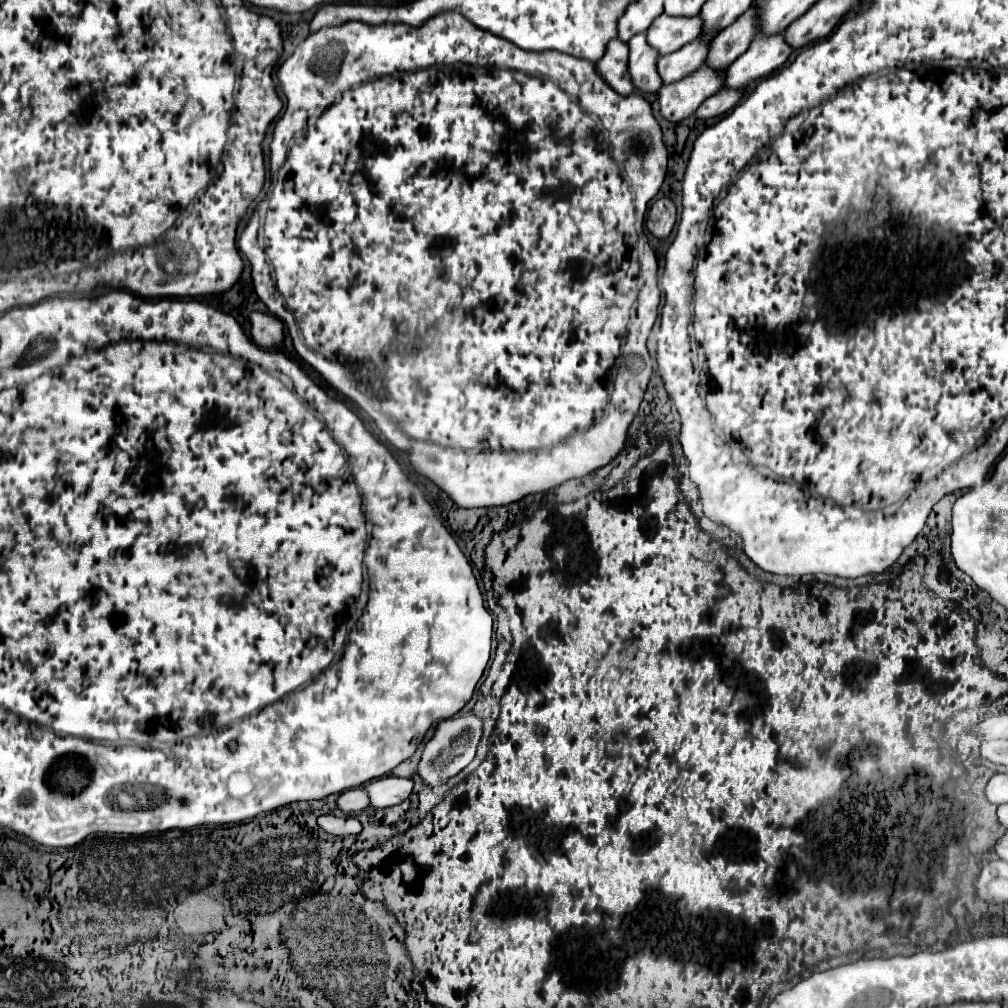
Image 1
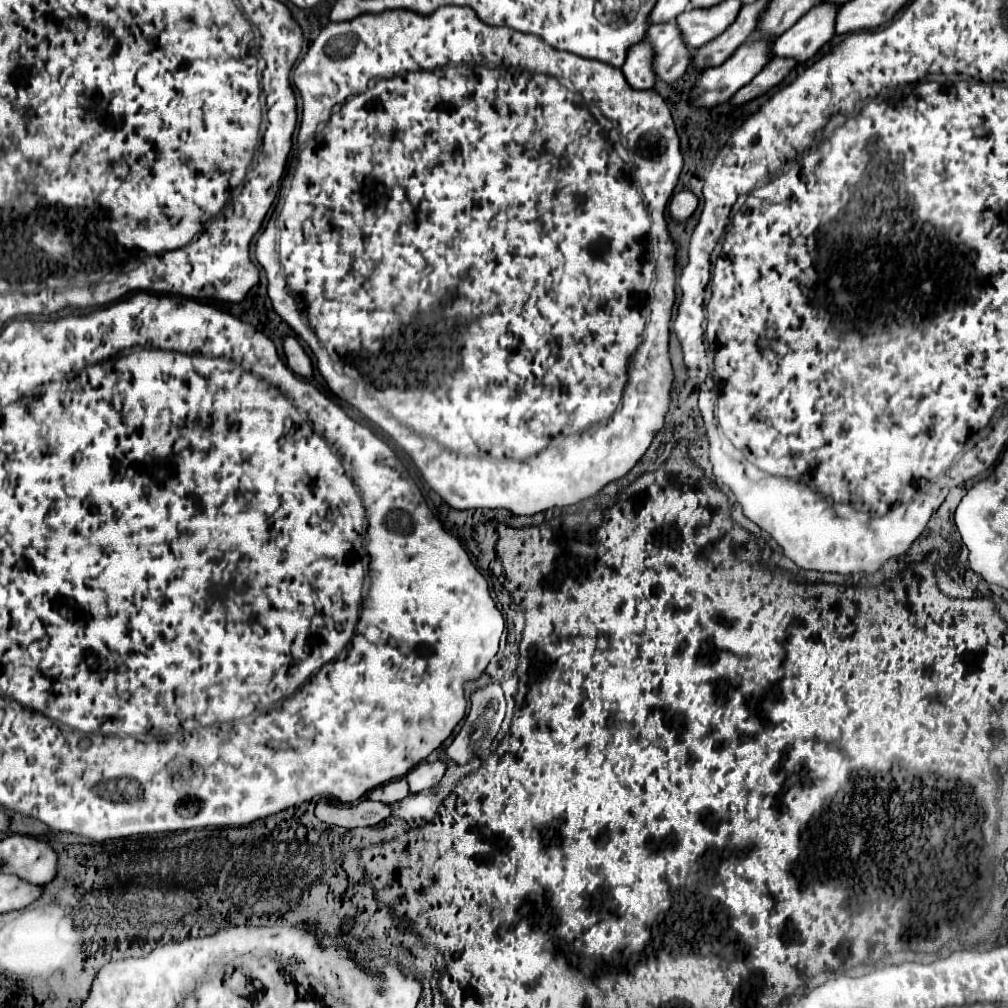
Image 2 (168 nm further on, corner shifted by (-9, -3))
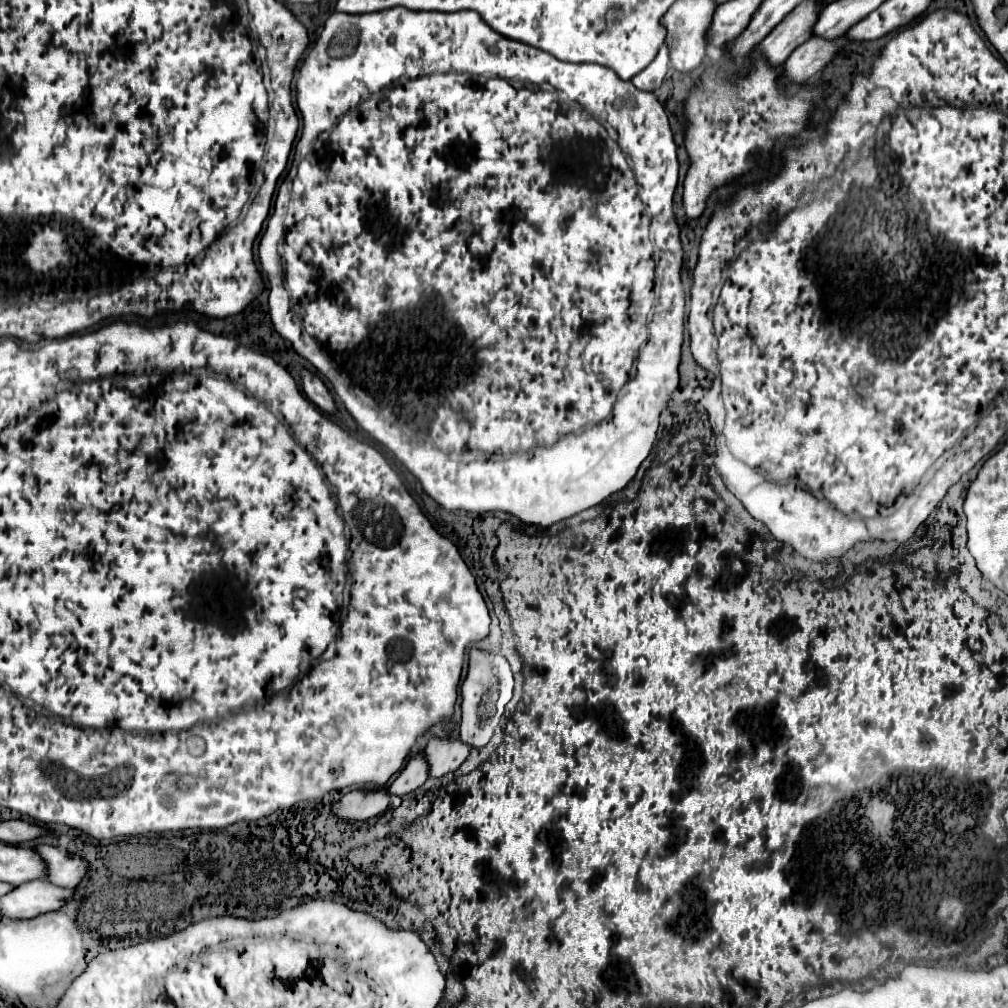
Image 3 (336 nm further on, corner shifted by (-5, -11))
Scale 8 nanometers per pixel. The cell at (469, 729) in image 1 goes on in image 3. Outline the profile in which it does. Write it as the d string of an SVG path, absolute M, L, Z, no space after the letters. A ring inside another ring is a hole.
M480 649L470 651L470 665L468 665L468 675L460 685L462 691L462 725L460 725L460 741L470 745L472 749L484 747L494 729L500 725L500 717L504 713L506 703L512 697L512 671L510 665L502 655L486 655Z

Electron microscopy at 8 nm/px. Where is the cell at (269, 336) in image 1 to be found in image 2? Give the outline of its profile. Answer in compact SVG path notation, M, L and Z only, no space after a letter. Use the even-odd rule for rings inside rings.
M294 337L284 339L284 353L286 353L288 367L296 375L300 375L304 379L312 377L312 361L310 361L310 357L304 353L304 349L300 347L300 343Z

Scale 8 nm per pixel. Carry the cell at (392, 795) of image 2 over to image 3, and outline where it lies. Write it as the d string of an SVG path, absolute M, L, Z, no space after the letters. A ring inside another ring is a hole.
M416 755L408 761L406 769L400 771L400 775L396 777L396 781L392 785L386 787L388 795L398 795L398 797L404 797L412 791L416 791L428 777L428 763L424 759L424 755Z

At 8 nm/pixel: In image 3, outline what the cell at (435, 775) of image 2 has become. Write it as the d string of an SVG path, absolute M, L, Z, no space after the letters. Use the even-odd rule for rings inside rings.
M432 737L424 753L428 761L428 777L438 779L438 777L444 777L446 773L456 771L462 765L462 761L468 757L470 747L462 745L460 741Z

